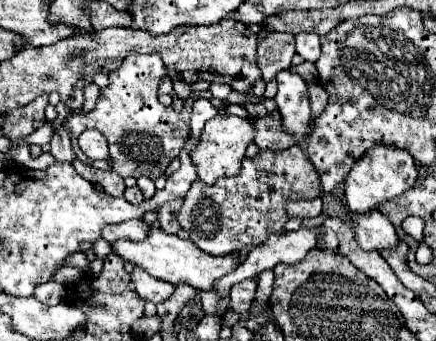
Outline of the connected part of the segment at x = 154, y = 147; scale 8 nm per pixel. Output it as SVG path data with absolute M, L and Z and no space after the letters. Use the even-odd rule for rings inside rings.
M128 55L120 69L116 69L112 75L108 75L108 85L102 87L102 93L98 95L96 109L88 115L70 117L64 127L70 131L72 137L72 149L76 157L88 165L94 165L102 171L116 171L120 177L150 177L152 181L164 175L168 163L178 157L178 153L184 147L184 139L188 139L188 119L192 113L192 103L200 97L212 99L208 91L200 91L184 99L182 111L174 111L172 107L166 107L158 99L158 85L166 77L166 67L160 59L160 55ZM86 129L98 129L106 139L110 147L110 161L90 161L78 147L78 135Z

